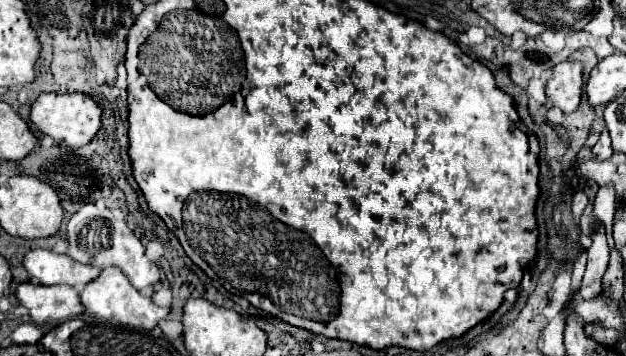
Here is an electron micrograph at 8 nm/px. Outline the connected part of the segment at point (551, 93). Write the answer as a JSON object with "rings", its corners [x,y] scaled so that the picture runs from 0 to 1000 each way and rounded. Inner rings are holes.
{"rings":[[[899,171],[883,188],[883,216],[871,239],[874,289],[896,306],[899,317],[915,317],[931,272],[931,205],[925,171]]]}

